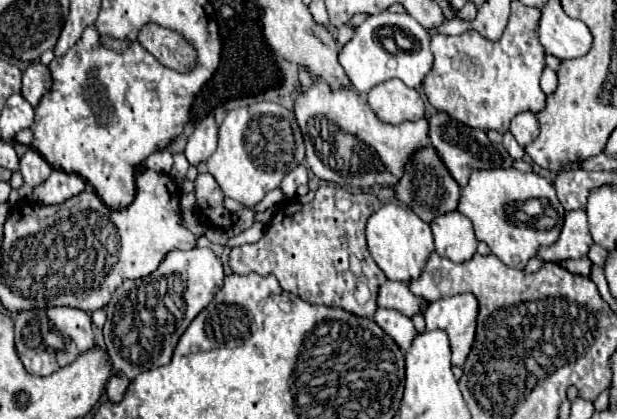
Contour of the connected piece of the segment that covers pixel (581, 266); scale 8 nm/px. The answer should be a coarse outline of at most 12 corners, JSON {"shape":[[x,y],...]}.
{"shape":[[589,258],[559,262],[565,270],[573,274],[587,274],[591,266]]}

